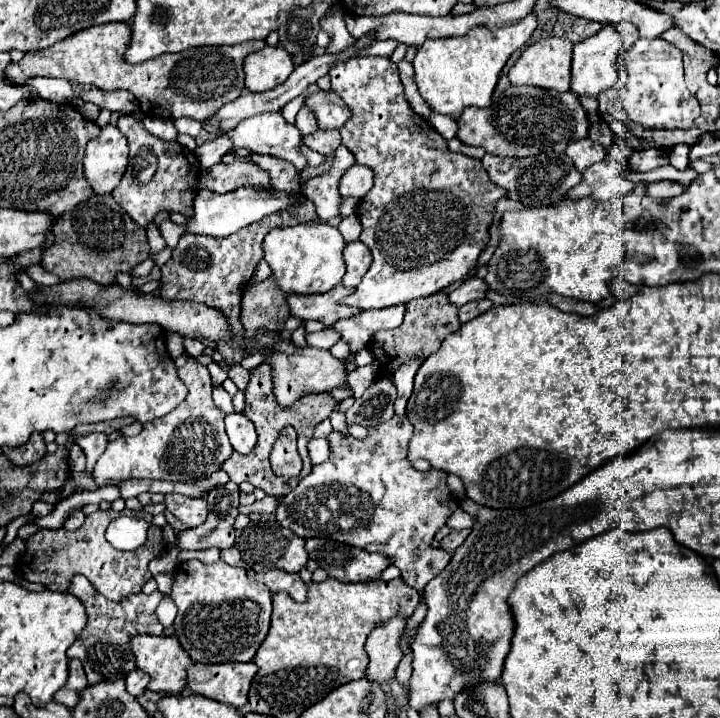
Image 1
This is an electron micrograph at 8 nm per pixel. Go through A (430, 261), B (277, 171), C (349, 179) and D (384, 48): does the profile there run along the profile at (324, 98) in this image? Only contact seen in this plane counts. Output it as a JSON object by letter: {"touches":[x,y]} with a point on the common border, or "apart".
{"A":{"touches":[345,104]},"B":"apart","C":"apart","D":"apart"}

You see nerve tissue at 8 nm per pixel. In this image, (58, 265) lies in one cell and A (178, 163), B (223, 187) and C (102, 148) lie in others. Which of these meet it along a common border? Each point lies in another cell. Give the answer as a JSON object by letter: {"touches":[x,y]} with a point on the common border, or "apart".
{"A":{"touches":[126,212]},"B":"apart","C":{"touches":[102,194]}}

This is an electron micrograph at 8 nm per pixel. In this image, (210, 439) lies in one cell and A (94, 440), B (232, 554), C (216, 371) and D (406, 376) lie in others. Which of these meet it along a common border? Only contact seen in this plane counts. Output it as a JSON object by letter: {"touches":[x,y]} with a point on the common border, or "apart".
{"A":{"touches":[100,456]},"B":"apart","C":{"touches":[209,376]},"D":"apart"}

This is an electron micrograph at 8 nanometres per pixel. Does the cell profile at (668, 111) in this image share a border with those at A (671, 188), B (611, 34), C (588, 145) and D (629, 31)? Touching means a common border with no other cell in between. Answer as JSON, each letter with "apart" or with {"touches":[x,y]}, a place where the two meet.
{"A":"apart","B":{"touches":[619,60]},"C":"apart","D":{"touches":[632,44]}}

